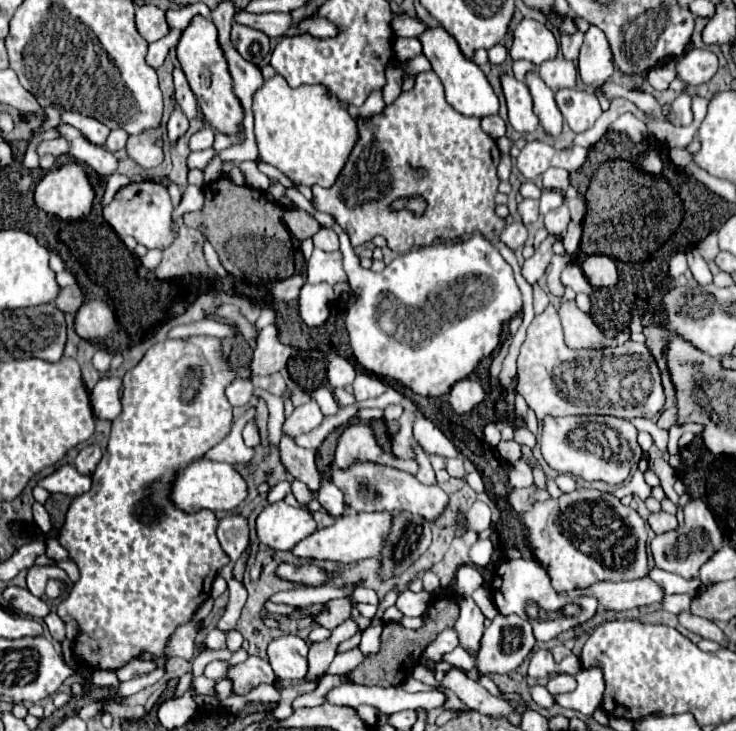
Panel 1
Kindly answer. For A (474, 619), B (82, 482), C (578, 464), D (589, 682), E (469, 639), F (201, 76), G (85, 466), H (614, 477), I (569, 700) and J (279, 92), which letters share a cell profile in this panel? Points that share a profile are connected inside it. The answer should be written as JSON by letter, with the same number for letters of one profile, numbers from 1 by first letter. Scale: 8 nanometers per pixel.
{"A":1,"B":2,"C":3,"D":4,"E":1,"F":5,"G":6,"H":3,"I":4,"J":7}

